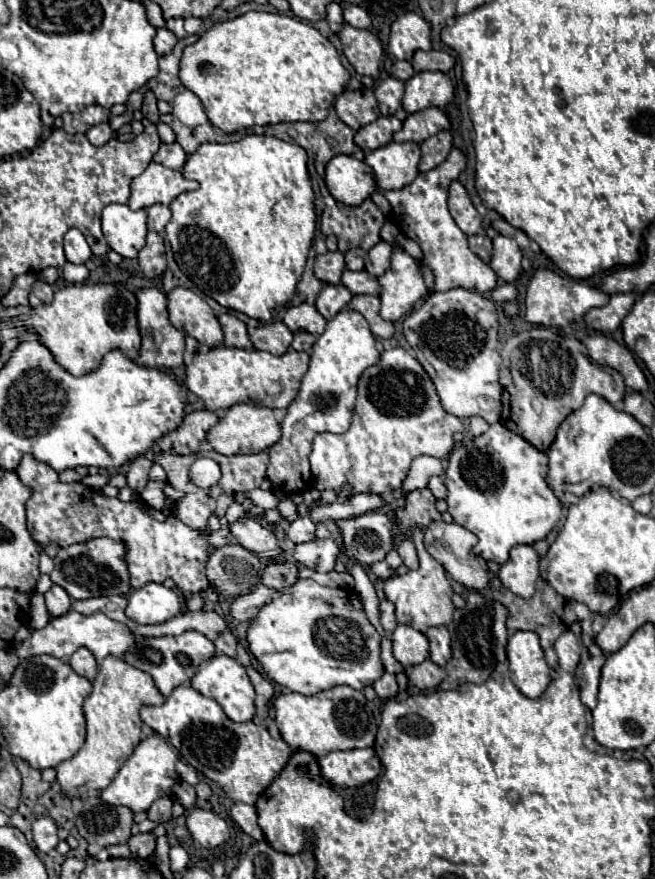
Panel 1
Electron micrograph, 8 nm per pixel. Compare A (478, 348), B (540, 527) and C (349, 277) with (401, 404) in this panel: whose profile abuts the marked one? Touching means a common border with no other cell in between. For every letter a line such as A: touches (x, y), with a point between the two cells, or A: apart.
A: touches (440, 399)
B: touches (451, 450)
C: apart

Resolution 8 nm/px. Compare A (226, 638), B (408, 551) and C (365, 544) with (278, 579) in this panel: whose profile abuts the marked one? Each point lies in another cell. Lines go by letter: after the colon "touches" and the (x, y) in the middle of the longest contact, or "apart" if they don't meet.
A: apart
B: apart
C: apart

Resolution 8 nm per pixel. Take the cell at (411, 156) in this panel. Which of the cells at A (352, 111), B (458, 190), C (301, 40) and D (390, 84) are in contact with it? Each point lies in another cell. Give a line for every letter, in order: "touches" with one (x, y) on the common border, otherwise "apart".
A: apart
B: apart
C: apart
D: apart

